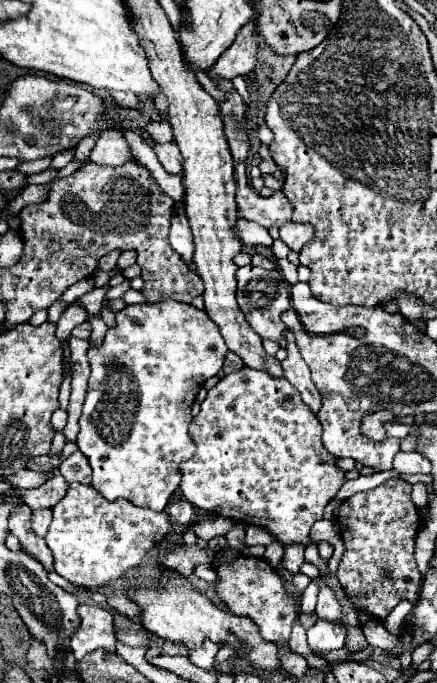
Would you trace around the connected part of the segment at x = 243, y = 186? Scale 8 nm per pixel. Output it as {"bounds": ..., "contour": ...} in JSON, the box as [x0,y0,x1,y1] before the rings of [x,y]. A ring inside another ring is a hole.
{"bounds":[233,162,291,228],"contour":[[[239,162],[233,174],[237,182],[237,192],[235,192],[235,204],[237,212],[241,218],[257,222],[265,228],[269,226],[283,226],[285,222],[291,220],[291,202],[285,198],[283,192],[275,192],[271,198],[263,198],[255,194],[255,190],[249,186],[247,176],[245,176],[245,162]]]}

